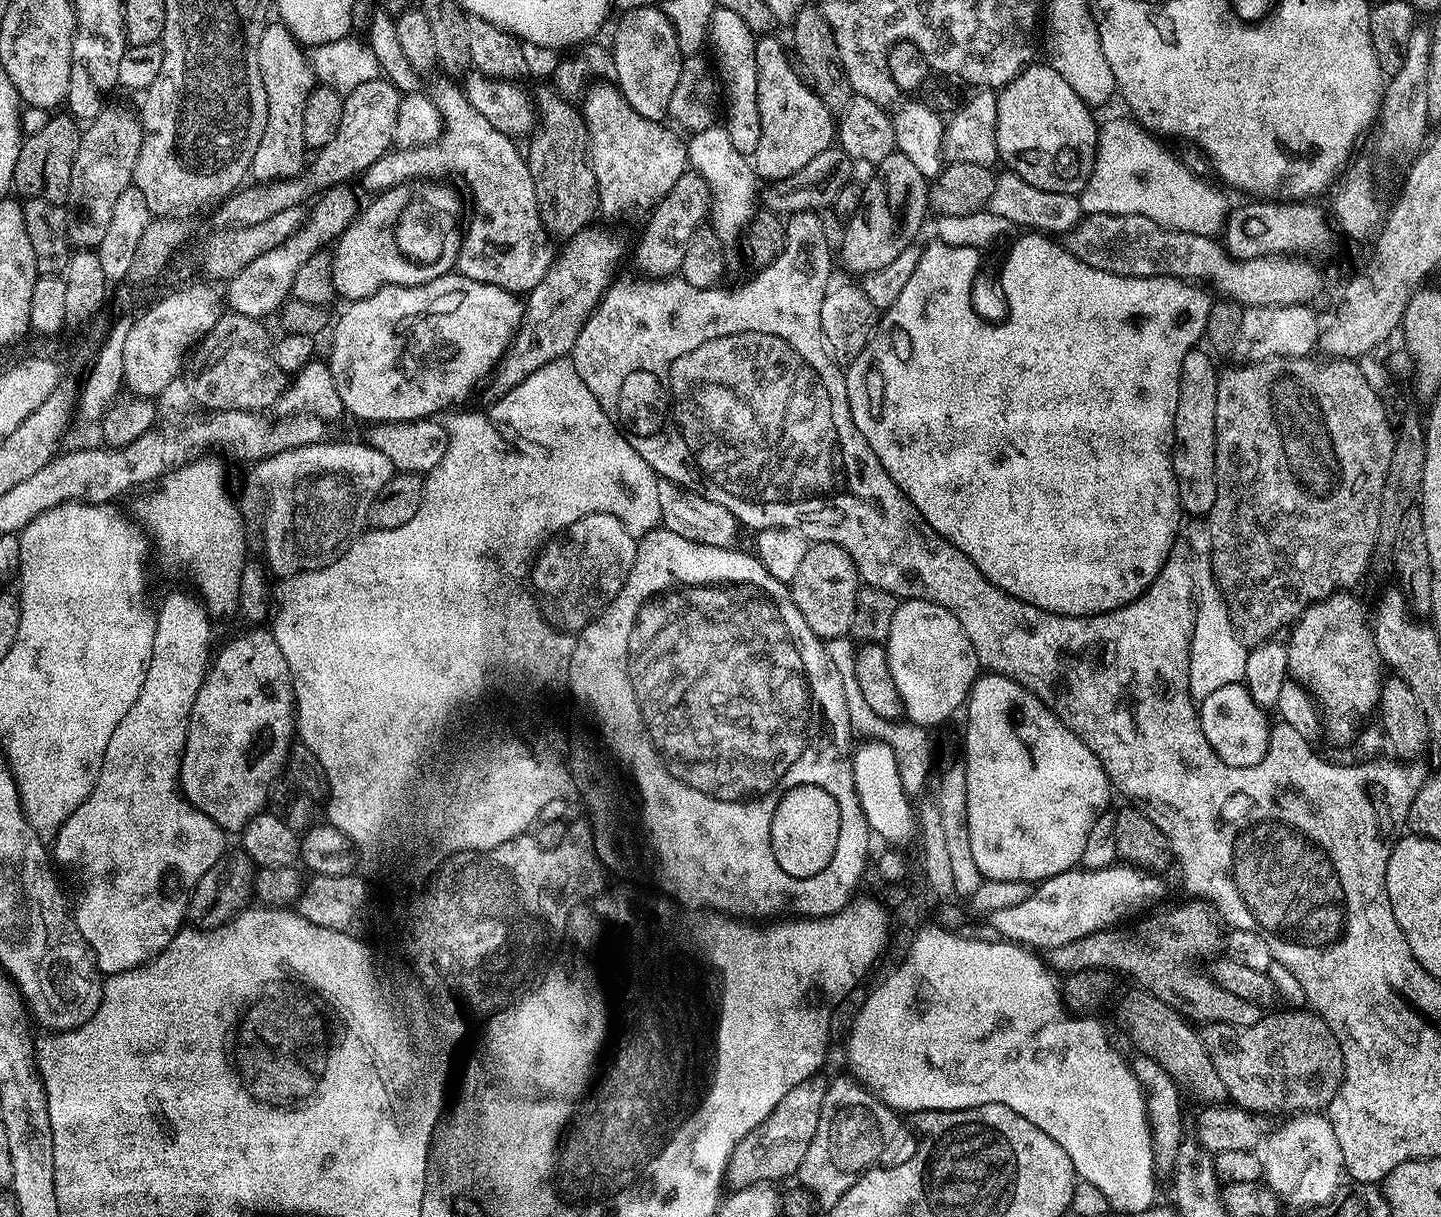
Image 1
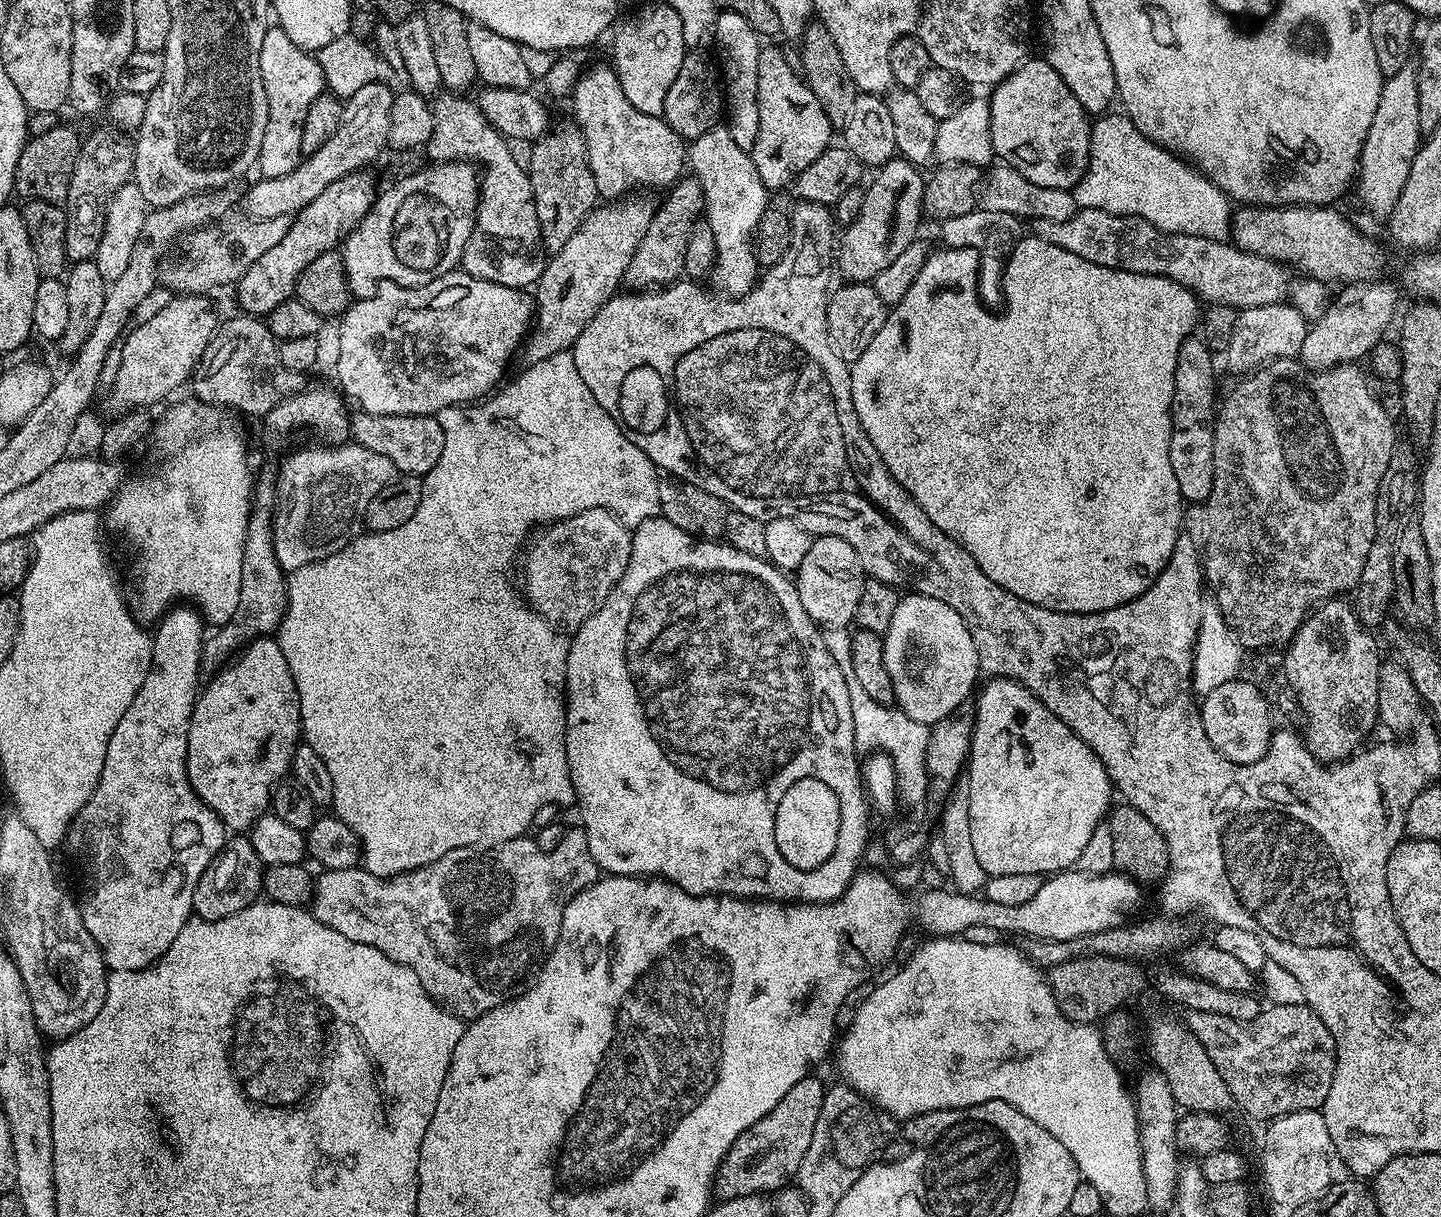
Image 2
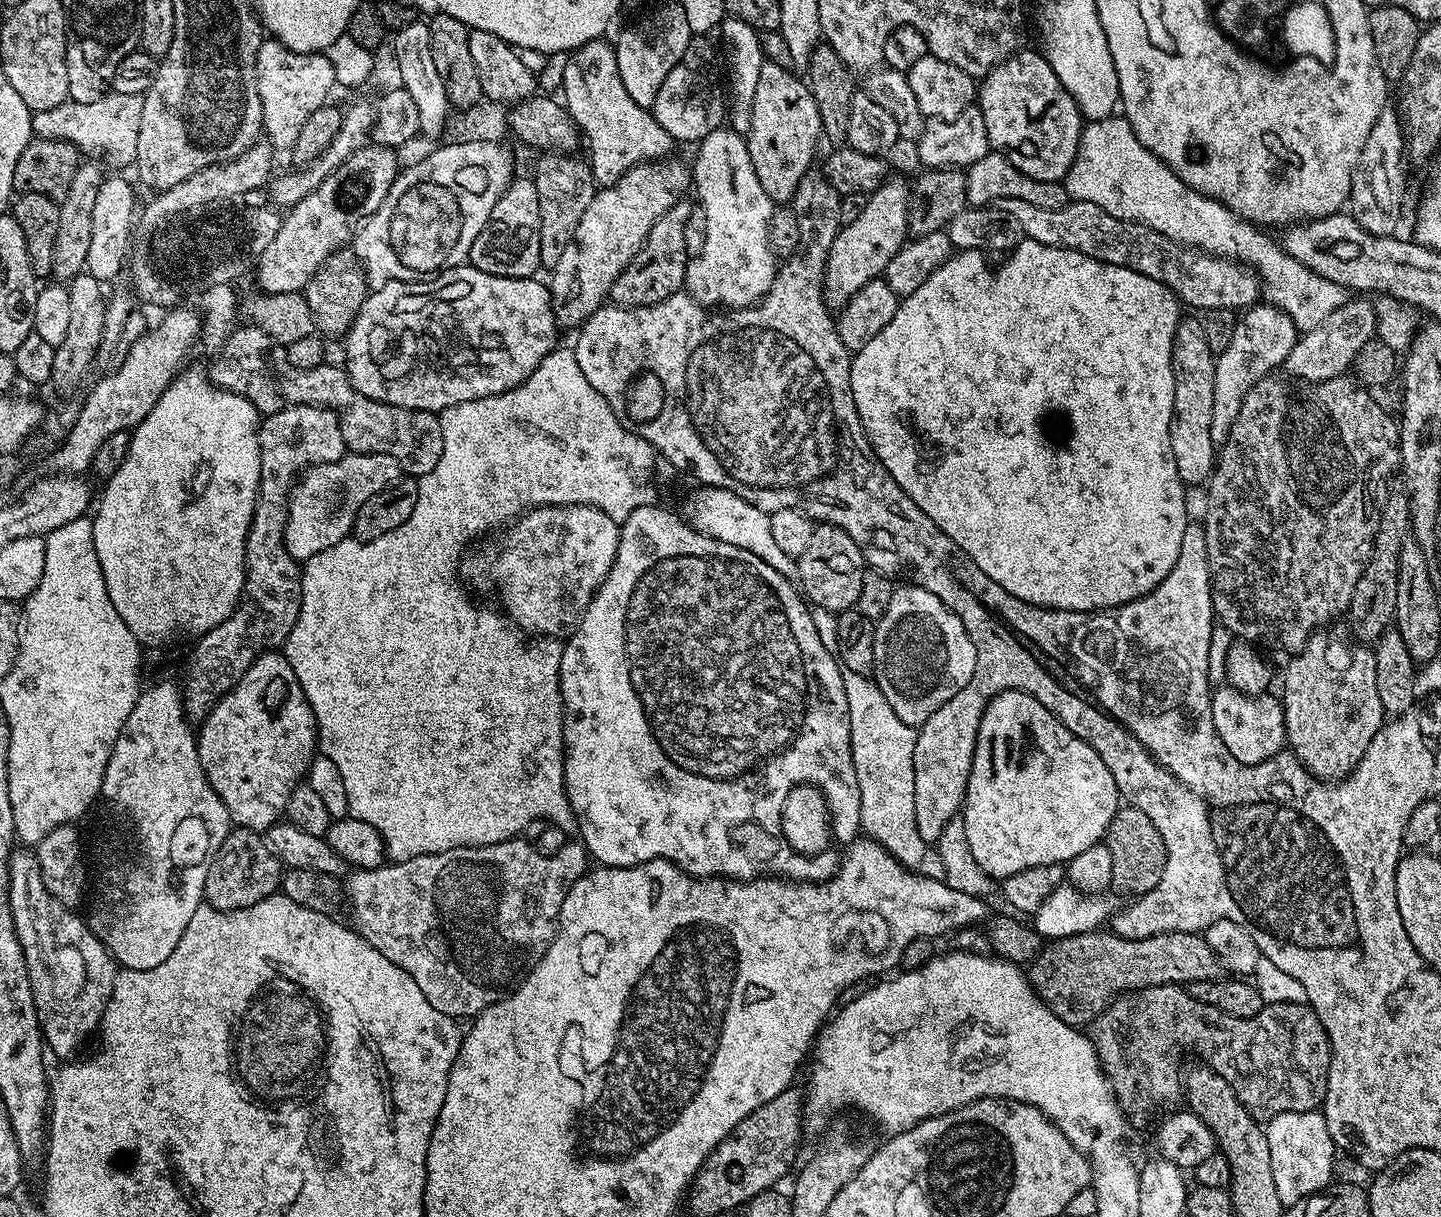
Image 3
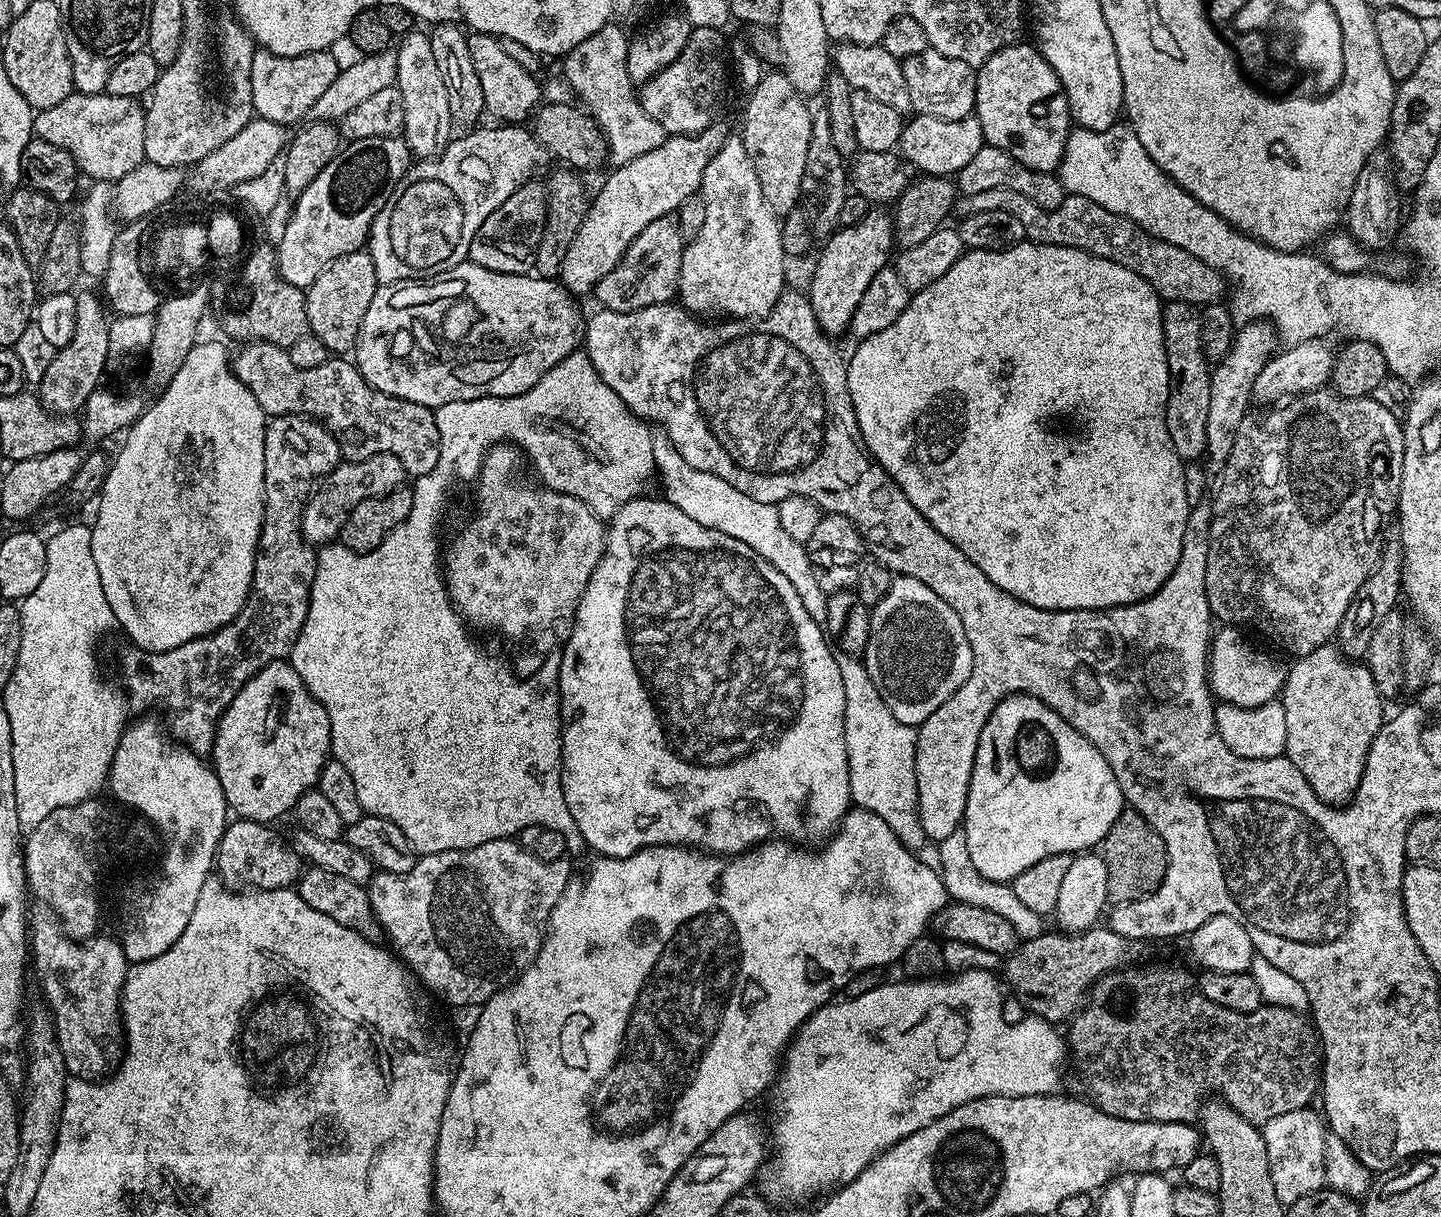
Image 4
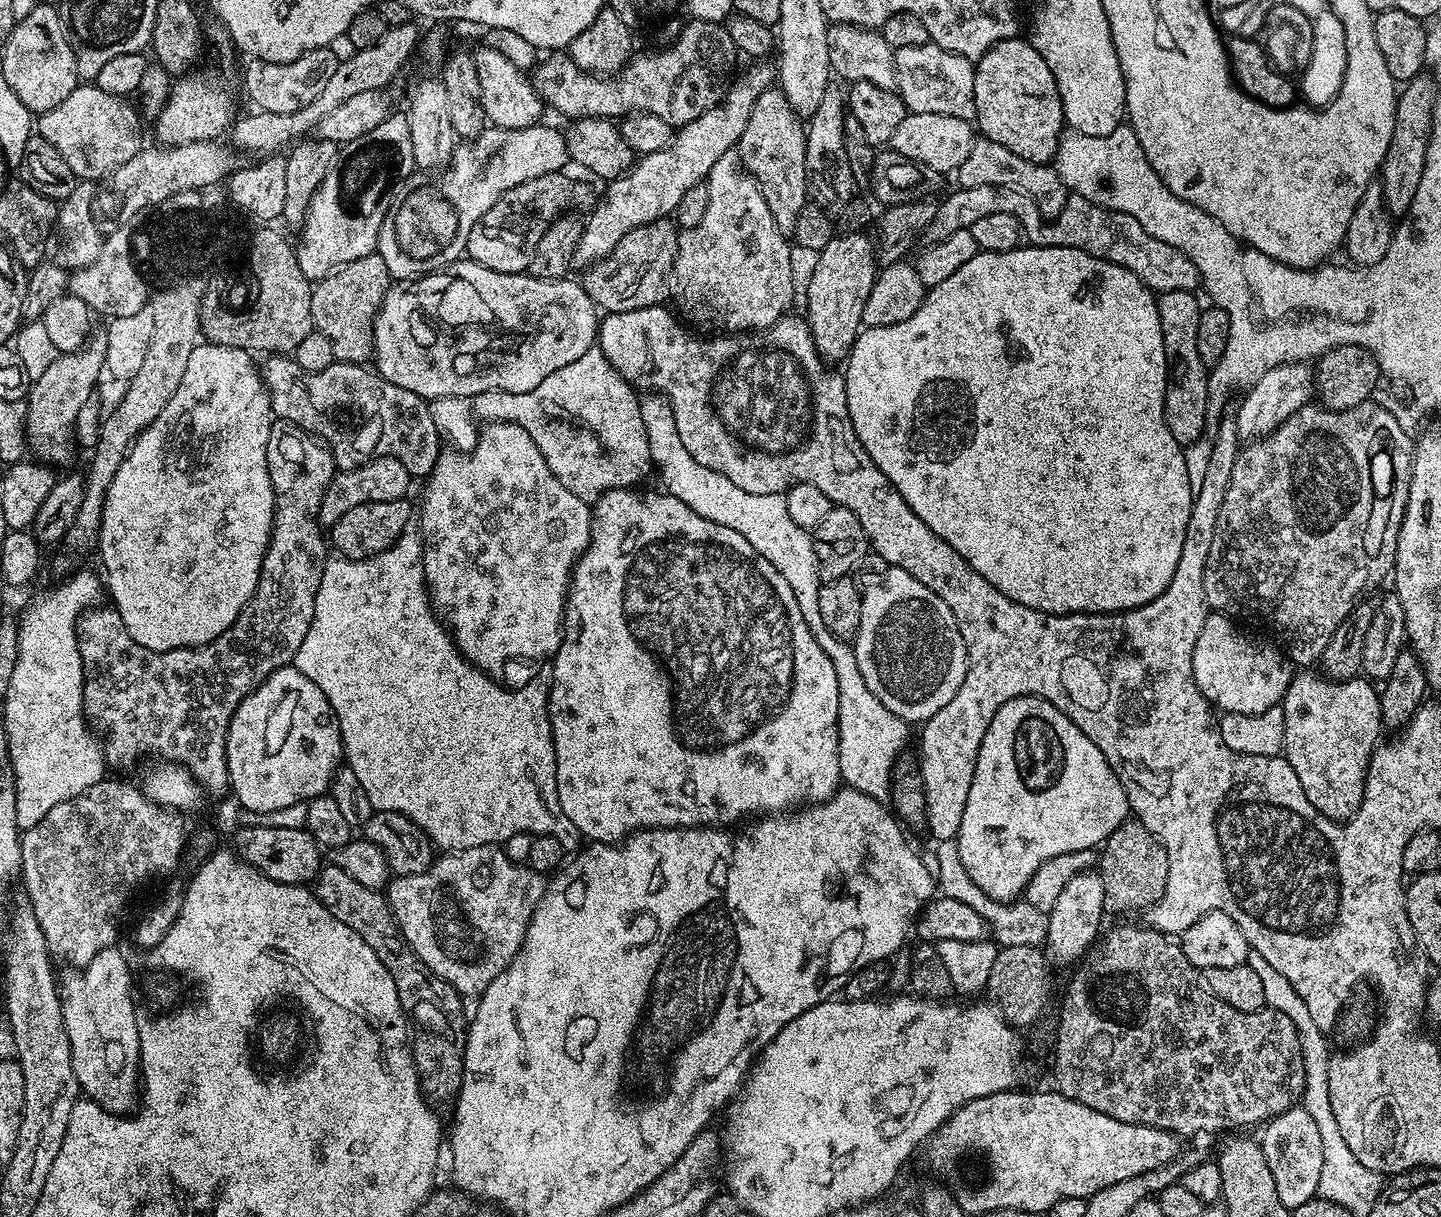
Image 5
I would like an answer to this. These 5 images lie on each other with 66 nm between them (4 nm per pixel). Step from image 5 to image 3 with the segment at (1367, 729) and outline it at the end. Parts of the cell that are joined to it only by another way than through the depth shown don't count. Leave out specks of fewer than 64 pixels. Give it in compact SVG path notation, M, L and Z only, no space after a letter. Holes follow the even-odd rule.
M1333 622L1319 628L1308 640L1308 645L1291 657L1288 669L1284 672L1284 692L1282 703L1284 705L1284 734L1287 747L1302 762L1302 766L1309 774L1325 782L1339 782L1346 779L1351 772L1356 770L1358 762L1364 757L1364 751L1374 742L1374 734L1378 734L1386 723L1386 713L1382 701L1378 698L1377 679L1375 678L1374 651L1367 643L1355 639L1349 631L1349 626L1344 622Z

